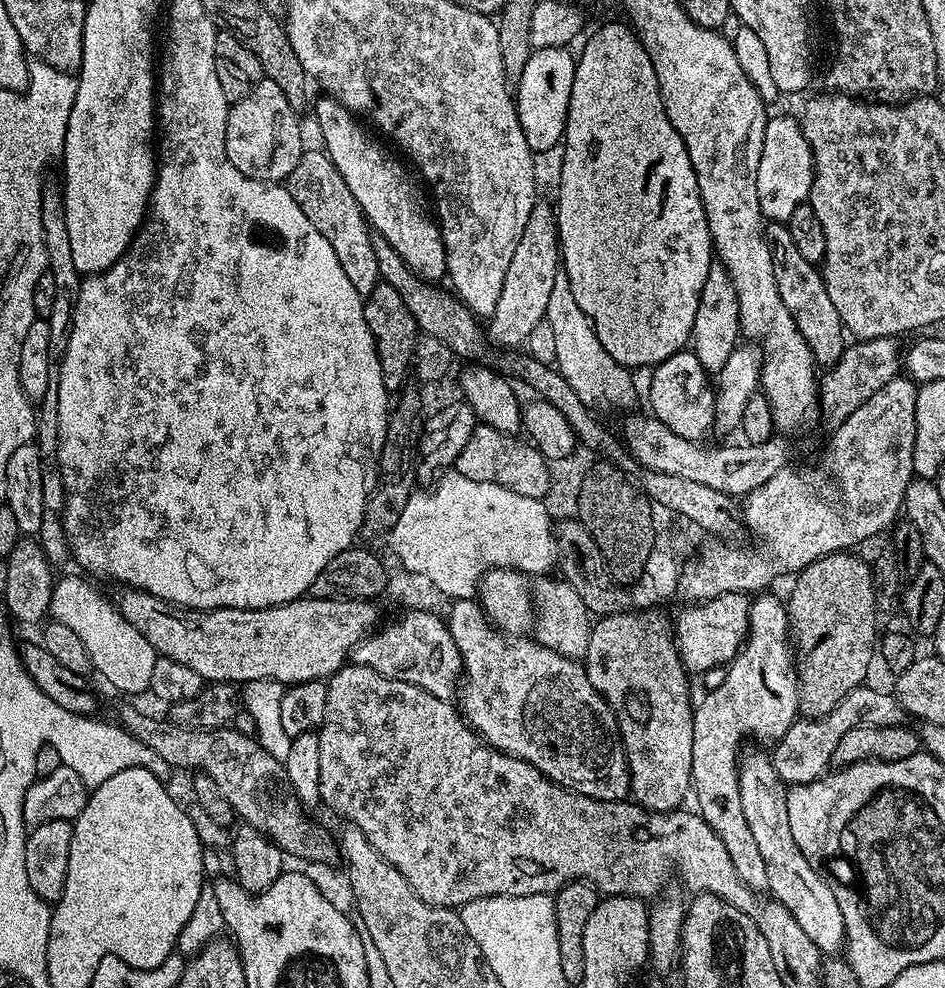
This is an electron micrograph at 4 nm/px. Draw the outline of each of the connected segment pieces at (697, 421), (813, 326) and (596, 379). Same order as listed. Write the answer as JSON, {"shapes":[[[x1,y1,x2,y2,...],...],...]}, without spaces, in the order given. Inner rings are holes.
{"shapes":[[[690,350,676,352,653,367,648,386,651,413,668,429,687,440,701,441,716,422,716,398,710,374]],[[769,223,766,235,770,254,774,258,774,278,778,281,778,294,782,294,782,302,786,302,786,310,790,310,802,338,806,338,813,358,820,366,838,363,846,347,846,329,838,318,838,310,834,310,834,302,830,302,830,294,826,294,826,282,821,269,802,258,802,253,795,248,794,238,790,238,785,225]],[[557,286,554,294,550,294,544,319,550,322,550,330,554,333,555,367,562,374,562,378,570,382,574,394,578,394,584,404,601,404,604,408,628,408,635,402,633,373,614,362,610,354,606,354,602,342,598,342,598,334,592,329,592,322,586,318,582,306,574,302,574,294,566,286]]]}

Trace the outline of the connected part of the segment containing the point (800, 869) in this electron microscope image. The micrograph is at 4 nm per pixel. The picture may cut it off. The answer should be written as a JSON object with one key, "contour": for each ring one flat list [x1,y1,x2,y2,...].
{"contour":[[745,751,740,757,739,765,738,788,742,794,742,810,754,833,762,862,766,862,767,891,771,899,782,902,782,906,786,906,786,910,790,910,790,914,798,918,798,926,802,926,802,931,810,937,814,946,818,946,821,954,836,952,839,948,841,951,846,941,838,898,834,898,832,885,814,866,810,866,810,862,806,862,806,854,802,854,798,842,794,842,790,814,786,814,788,788,781,780,778,770,774,770,771,755,767,751]]}

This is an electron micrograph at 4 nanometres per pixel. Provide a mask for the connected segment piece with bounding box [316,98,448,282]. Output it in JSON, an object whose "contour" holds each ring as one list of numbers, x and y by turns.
{"contour":[[323,99,316,104,316,124,320,127,321,138,324,139,323,151,334,162,338,174,342,174,346,186,350,186,350,194,354,194,358,206,364,211,365,221,370,225,371,231,386,238,386,242,394,246,402,262,421,280,443,281,448,270,446,250,440,225,430,211,421,181,395,151,387,152,379,144,381,141,352,111,343,108,336,100]]}

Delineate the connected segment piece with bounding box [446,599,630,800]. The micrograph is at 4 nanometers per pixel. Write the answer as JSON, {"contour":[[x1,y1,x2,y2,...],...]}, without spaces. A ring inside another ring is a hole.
{"contour":[[475,599,452,600,446,623,452,635,460,657,464,663,462,669,462,683,458,688,458,711,468,725,478,733,490,746,494,746,498,751,510,754,514,758,524,760,530,766,534,766,541,772,547,780,552,780,555,784,560,784,568,788,571,792,577,792,583,796,589,796,595,800,623,800,629,795,630,781,628,779,628,760,624,756,624,743,620,741,620,728,616,724,616,715,612,713,612,708,600,697,598,690,590,682,590,678,584,672,583,663,566,658,546,646,542,646,535,638,509,638,505,633,497,630,484,615,483,608]]}

